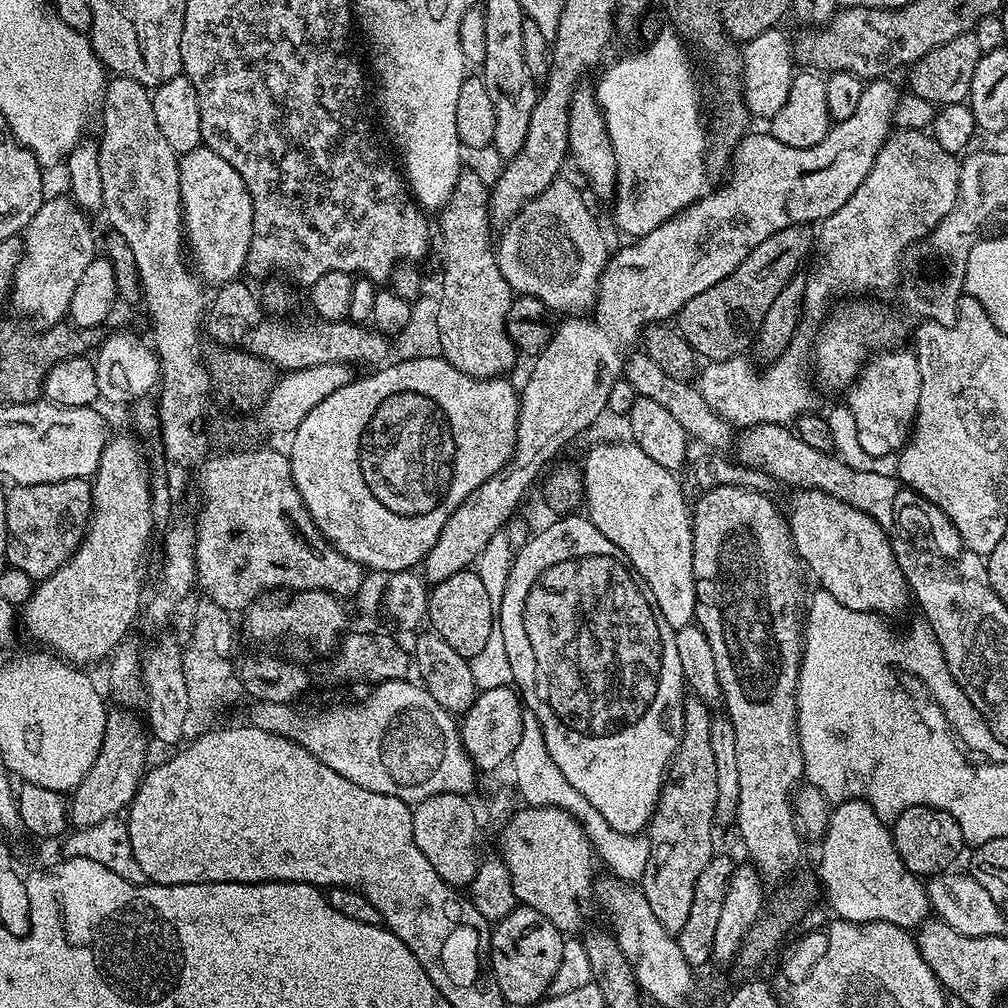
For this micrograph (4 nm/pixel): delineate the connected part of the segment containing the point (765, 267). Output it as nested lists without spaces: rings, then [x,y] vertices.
[[[809,225],[786,226],[786,230],[778,230],[778,234],[770,234],[770,238],[762,242],[762,246],[754,246],[751,254],[734,270],[734,274],[710,286],[710,290],[702,290],[702,294],[694,294],[694,298],[690,298],[690,302],[686,302],[686,306],[682,306],[678,314],[678,321],[680,320],[678,330],[686,338],[686,342],[690,342],[697,357],[711,362],[747,353],[753,347],[756,333],[762,326],[762,318],[766,318],[766,310],[770,310],[774,298],[778,298],[786,285],[801,271],[800,267],[803,266],[804,259],[812,252],[812,244],[814,248],[814,232]]]

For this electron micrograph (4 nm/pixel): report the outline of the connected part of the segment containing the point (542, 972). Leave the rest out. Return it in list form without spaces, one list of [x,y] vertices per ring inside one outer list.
[[[517,906],[509,916],[495,921],[490,963],[498,982],[498,990],[502,990],[504,1001],[508,1005],[534,1006],[549,995],[553,987],[552,979],[554,974],[558,974],[558,966],[562,962],[565,939],[565,933],[559,932],[550,918],[542,918],[542,914],[538,914],[538,910],[533,908]]]

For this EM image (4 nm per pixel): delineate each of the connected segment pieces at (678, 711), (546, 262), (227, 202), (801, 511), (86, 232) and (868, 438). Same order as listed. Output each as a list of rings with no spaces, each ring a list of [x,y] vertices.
[[[580,514],[561,515],[553,519],[549,528],[540,533],[529,535],[524,545],[515,553],[515,560],[510,570],[509,580],[506,582],[505,594],[502,595],[501,608],[498,611],[498,625],[502,630],[503,641],[506,642],[507,657],[513,671],[512,684],[518,689],[518,695],[527,711],[534,713],[540,723],[544,735],[546,748],[552,761],[568,782],[610,822],[610,826],[619,832],[640,834],[647,829],[656,803],[660,801],[660,794],[666,779],[668,765],[672,762],[672,755],[678,750],[684,733],[684,701],[686,699],[686,685],[682,672],[682,665],[678,660],[675,645],[676,633],[662,618],[658,610],[658,602],[654,602],[654,594],[650,594],[648,583],[634,570],[630,558],[606,538],[592,521]]]
[[[564,179],[554,180],[542,194],[525,203],[522,210],[508,220],[494,249],[500,272],[513,293],[536,297],[555,313],[584,314],[595,307],[601,274],[610,259],[610,247],[577,188]]]
[[[201,146],[183,153],[179,161],[180,201],[184,207],[184,230],[191,263],[205,285],[221,286],[235,281],[244,272],[246,254],[250,250],[254,230],[254,206],[250,190],[246,190],[242,174],[238,174],[238,170],[234,170],[234,166],[226,162],[226,158],[218,158],[214,150]]]
[[[816,488],[796,490],[793,493],[788,500],[788,508],[786,507],[788,529],[792,531],[792,545],[796,548],[803,567],[816,575],[816,580],[820,583],[817,585],[823,591],[834,594],[834,598],[838,598],[842,606],[850,606],[850,610],[859,612],[889,614],[888,612],[900,612],[910,604],[908,580],[898,566],[892,540],[883,526],[874,522],[874,518],[862,514],[862,510],[834,496],[828,496],[825,492],[819,492]]]
[[[67,195],[45,200],[22,233],[20,264],[12,276],[10,304],[24,316],[37,320],[37,325],[61,323],[69,315],[74,290],[86,266],[98,256],[98,236],[92,233],[87,215]]]
[[[878,351],[865,363],[860,375],[847,389],[846,406],[858,422],[858,438],[871,456],[891,456],[908,443],[912,425],[916,423],[918,394],[922,390],[922,374],[918,374],[915,351]]]

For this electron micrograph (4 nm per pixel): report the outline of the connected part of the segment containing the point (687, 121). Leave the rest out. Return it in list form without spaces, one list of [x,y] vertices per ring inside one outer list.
[[[665,26],[641,52],[632,52],[629,56],[622,57],[617,64],[610,65],[605,70],[600,85],[595,85],[594,88],[595,98],[599,102],[601,110],[604,111],[604,125],[610,134],[610,146],[614,150],[614,158],[616,159],[616,191],[614,193],[616,205],[612,208],[612,216],[616,219],[617,226],[628,235],[628,238],[639,238],[650,234],[672,216],[679,214],[683,208],[688,208],[691,204],[696,203],[701,196],[705,195],[706,189],[709,187],[709,185],[707,186],[709,165],[706,163],[708,150],[706,120],[700,117],[700,92],[696,89],[696,76],[692,73],[692,64],[688,61],[688,52],[684,47],[686,44],[680,33],[671,26]]]

